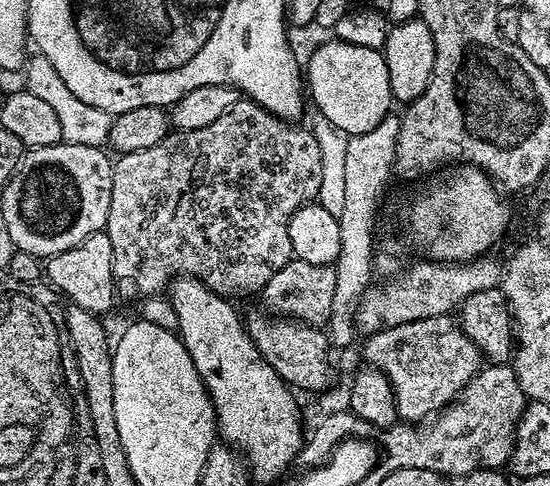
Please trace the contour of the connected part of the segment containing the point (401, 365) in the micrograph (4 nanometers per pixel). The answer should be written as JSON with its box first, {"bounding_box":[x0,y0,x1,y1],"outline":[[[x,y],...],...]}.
{"bounding_box":[366,316,484,422],"outline":[[[449,316],[432,319],[416,319],[412,323],[400,323],[400,327],[388,327],[371,333],[366,340],[367,366],[379,369],[394,388],[394,402],[403,422],[425,422],[431,415],[446,408],[458,396],[465,385],[479,373],[484,357],[461,324],[450,322]]]}

